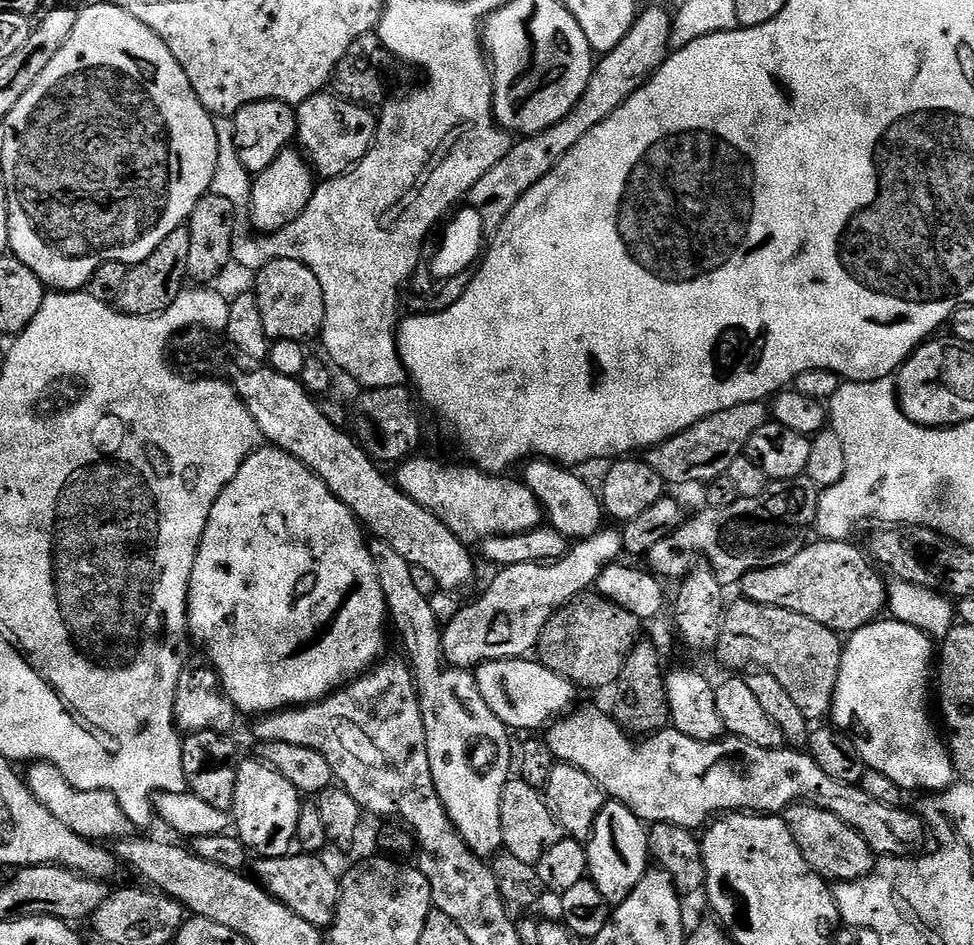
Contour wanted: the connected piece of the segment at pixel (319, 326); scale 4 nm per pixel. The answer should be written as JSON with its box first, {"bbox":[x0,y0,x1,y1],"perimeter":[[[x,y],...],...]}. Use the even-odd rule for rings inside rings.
{"bbox":[254,254,326,345],"perimeter":[[[284,254],[259,265],[260,273],[256,276],[254,291],[258,298],[258,311],[262,313],[262,322],[266,329],[269,341],[285,340],[303,345],[306,340],[312,340],[321,335],[326,318],[326,298],[322,298],[322,286],[318,283],[316,272],[310,270],[302,262],[293,260],[291,255]]]}

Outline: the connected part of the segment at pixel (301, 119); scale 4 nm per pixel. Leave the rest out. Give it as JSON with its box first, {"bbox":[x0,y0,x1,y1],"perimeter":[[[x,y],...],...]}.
{"bbox":[295,90,378,180],"perimeter":[[[325,90],[295,105],[298,148],[312,165],[315,175],[324,180],[344,176],[372,148],[378,135],[378,116],[371,107],[345,100]]]}

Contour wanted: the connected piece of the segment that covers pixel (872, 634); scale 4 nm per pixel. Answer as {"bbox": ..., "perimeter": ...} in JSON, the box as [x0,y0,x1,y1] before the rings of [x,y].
{"bbox":[830,618,957,794],"perimeter":[[[881,618],[871,624],[868,624],[865,628],[860,628],[858,631],[851,633],[847,637],[846,643],[843,645],[841,654],[840,654],[840,669],[838,670],[838,686],[834,690],[834,702],[832,703],[832,710],[830,713],[830,720],[835,727],[839,728],[841,732],[846,732],[849,738],[854,742],[854,746],[858,746],[858,754],[862,754],[862,758],[864,759],[865,769],[873,768],[874,770],[878,770],[878,774],[886,774],[886,778],[892,779],[894,782],[898,782],[898,786],[902,786],[909,793],[912,792],[920,792],[919,794],[935,794],[938,792],[944,791],[945,788],[949,788],[952,783],[957,779],[956,772],[952,769],[952,756],[948,752],[947,743],[942,739],[941,733],[938,731],[936,733],[936,728],[932,725],[932,716],[928,713],[928,667],[933,667],[934,664],[934,644],[932,648],[933,641],[930,637],[925,634],[922,630],[918,630],[914,626],[910,626],[909,624],[903,624],[900,620],[894,620],[891,618]]]}

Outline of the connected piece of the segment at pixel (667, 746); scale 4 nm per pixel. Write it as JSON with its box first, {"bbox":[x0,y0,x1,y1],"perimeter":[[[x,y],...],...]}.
{"bbox":[547,708,926,858],"perimeter":[[[578,708],[559,717],[547,729],[550,750],[559,763],[586,770],[598,782],[605,797],[625,804],[649,825],[673,824],[700,830],[721,814],[780,814],[792,804],[805,803],[838,814],[846,826],[862,834],[866,846],[877,857],[912,858],[923,849],[920,847],[924,836],[926,840],[926,825],[915,811],[882,806],[882,802],[870,798],[859,784],[830,778],[807,751],[787,746],[763,748],[735,738],[700,744],[671,726],[645,735],[636,748],[637,741],[607,711]]]}

